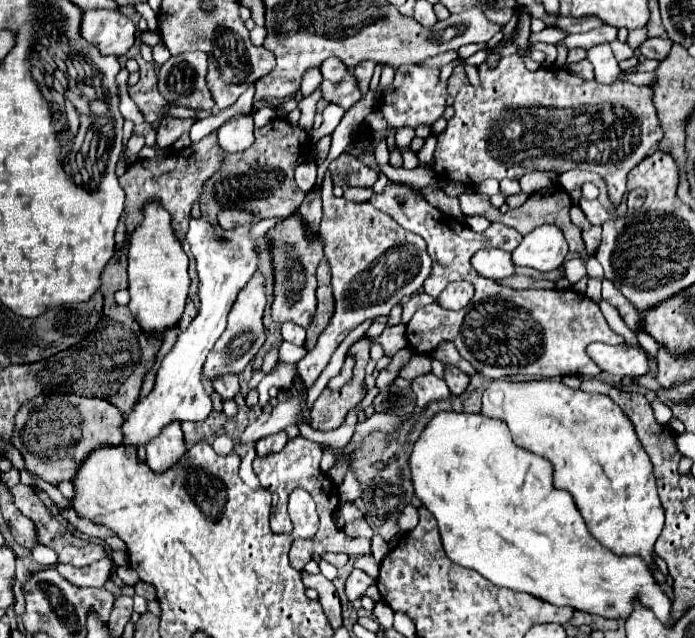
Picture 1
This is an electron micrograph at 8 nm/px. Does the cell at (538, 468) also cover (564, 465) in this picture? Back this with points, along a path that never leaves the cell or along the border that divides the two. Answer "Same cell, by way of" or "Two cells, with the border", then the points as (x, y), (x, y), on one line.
Two cells, with the border (513, 438), (513, 441), (519, 447), (528, 449), (535, 455), (540, 455), (552, 463), (555, 487), (568, 491), (575, 504)

